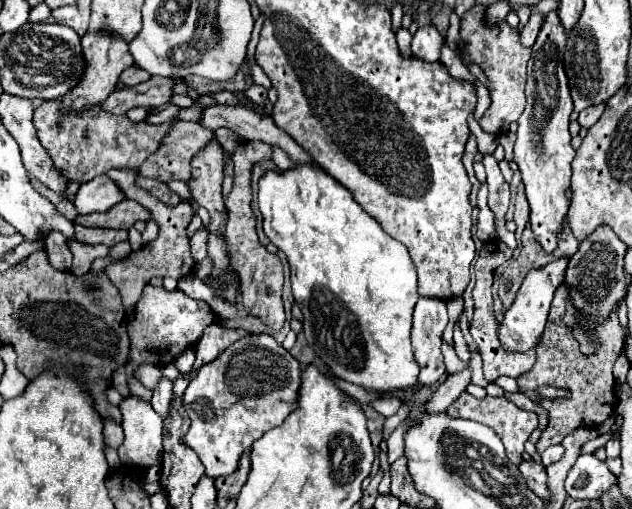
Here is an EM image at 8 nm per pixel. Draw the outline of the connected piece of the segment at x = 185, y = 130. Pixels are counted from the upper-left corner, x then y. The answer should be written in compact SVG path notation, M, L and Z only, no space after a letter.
M178 120L170 134L162 140L160 148L144 160L140 166L140 174L146 178L156 178L160 182L184 180L192 178L190 162L192 158L208 146L214 138L214 132L202 128L198 122Z

